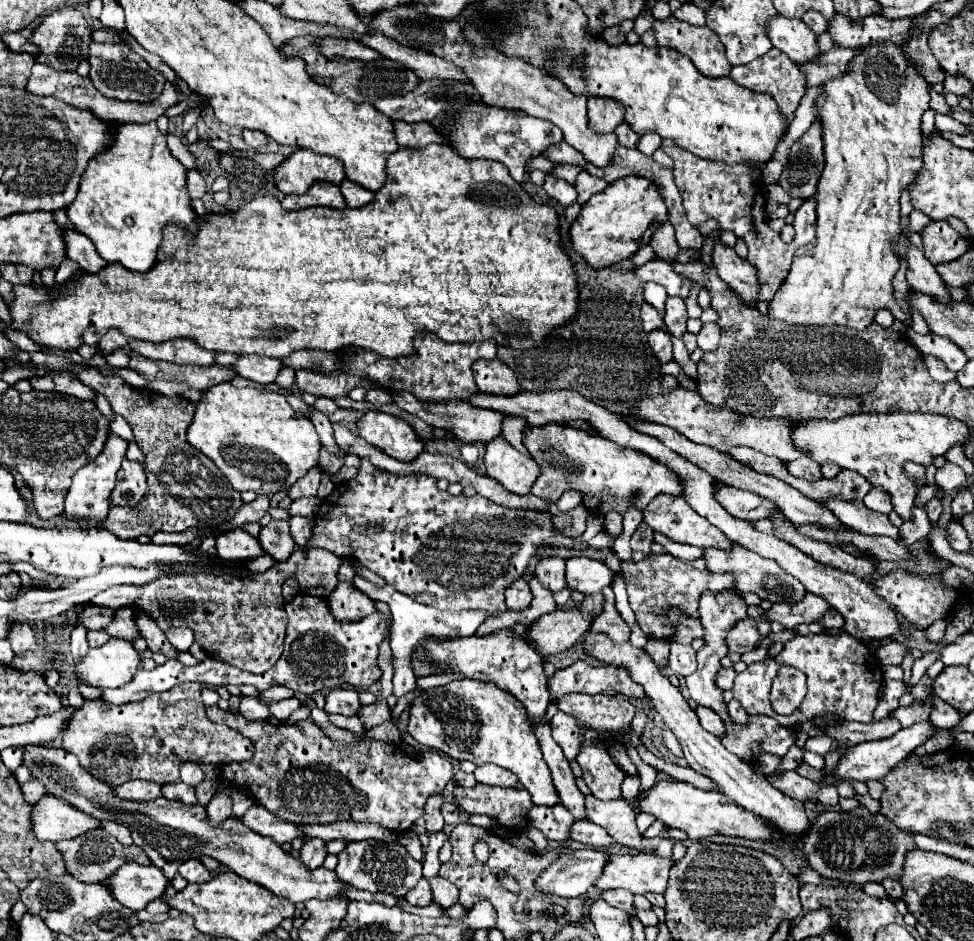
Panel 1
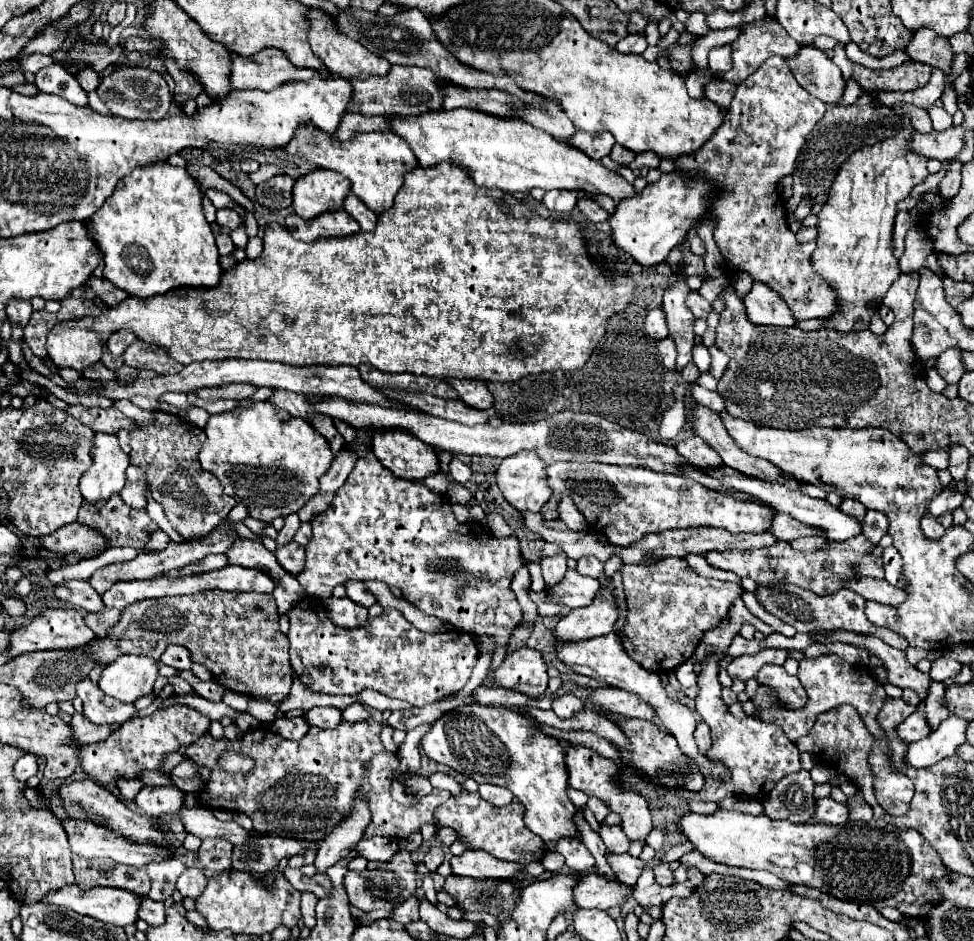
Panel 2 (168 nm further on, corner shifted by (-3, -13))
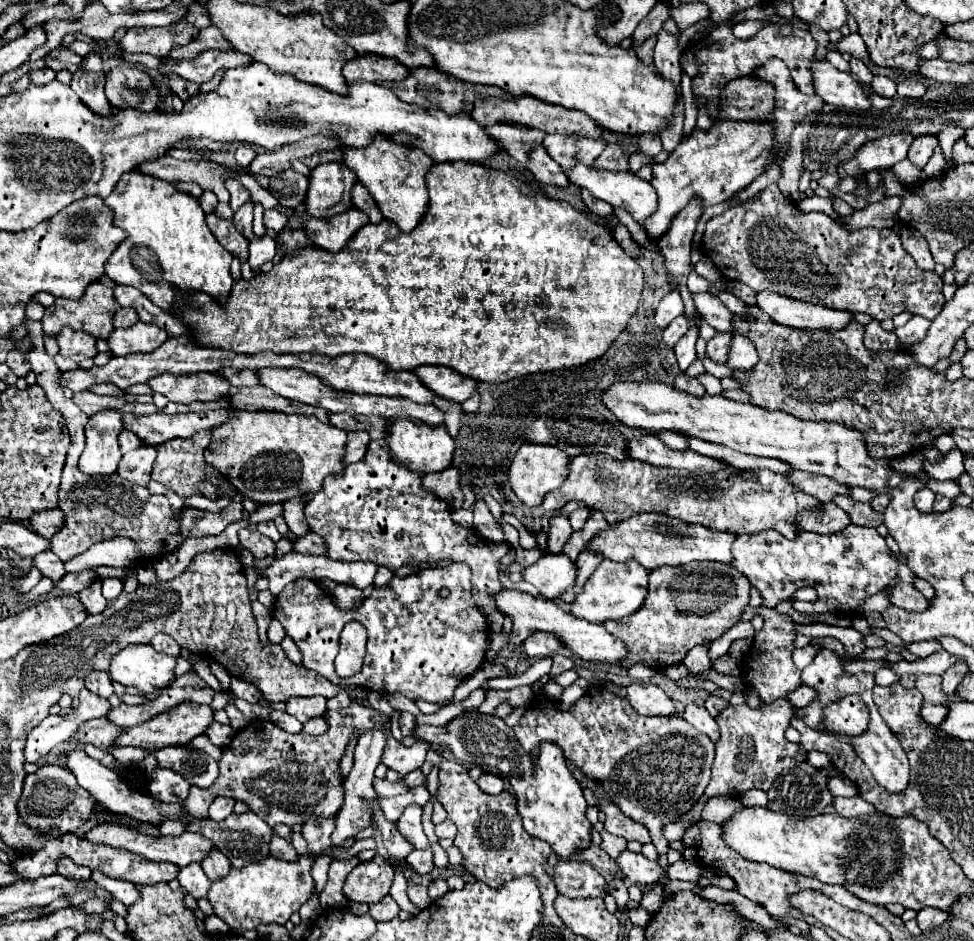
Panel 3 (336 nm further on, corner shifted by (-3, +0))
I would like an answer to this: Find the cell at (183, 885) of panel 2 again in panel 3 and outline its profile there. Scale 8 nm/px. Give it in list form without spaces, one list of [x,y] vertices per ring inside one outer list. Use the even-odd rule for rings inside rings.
[[[190,864],[190,866],[182,868],[178,874],[178,882],[196,900],[204,898],[210,888],[210,880],[206,880],[206,874],[202,872],[200,864]]]

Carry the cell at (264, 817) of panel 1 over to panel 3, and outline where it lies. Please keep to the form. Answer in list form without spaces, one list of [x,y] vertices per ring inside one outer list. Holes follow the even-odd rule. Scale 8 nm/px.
[[[82,748],[68,750],[68,752],[64,752],[64,756],[66,756],[66,766],[78,778],[78,784],[84,790],[88,790],[94,796],[94,800],[100,802],[110,812],[126,814],[126,816],[132,816],[132,818],[142,820],[142,822],[158,822],[158,824],[166,818],[182,816],[182,804],[162,804],[160,800],[154,800],[152,796],[146,796],[142,792],[134,792],[134,788],[130,788],[114,770],[110,770],[110,768],[102,766],[100,762],[92,760]]]

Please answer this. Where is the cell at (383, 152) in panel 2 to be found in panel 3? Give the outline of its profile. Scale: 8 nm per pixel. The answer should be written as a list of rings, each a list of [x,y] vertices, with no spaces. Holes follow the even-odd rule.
[[[376,136],[376,140],[362,150],[346,148],[344,164],[356,172],[358,180],[374,196],[384,218],[394,222],[402,232],[410,232],[414,226],[418,226],[428,210],[426,172],[434,164],[424,152],[402,148],[402,144],[390,144],[390,140],[382,140],[382,136]]]

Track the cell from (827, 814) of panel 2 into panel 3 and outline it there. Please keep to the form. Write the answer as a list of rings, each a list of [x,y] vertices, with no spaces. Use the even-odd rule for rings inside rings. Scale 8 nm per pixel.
[[[860,796],[850,798],[850,800],[842,800],[842,798],[834,798],[834,810],[844,816],[844,818],[854,818],[854,816],[870,816],[876,814],[876,808],[862,800]]]

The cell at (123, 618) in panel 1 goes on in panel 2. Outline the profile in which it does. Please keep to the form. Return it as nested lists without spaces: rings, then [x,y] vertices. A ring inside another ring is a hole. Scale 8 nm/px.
[[[106,607],[106,613],[90,613],[90,615],[86,615],[86,623],[90,625],[90,629],[100,639],[106,639],[110,629],[116,627],[118,621],[120,621],[120,611],[118,609],[108,609],[108,607]]]

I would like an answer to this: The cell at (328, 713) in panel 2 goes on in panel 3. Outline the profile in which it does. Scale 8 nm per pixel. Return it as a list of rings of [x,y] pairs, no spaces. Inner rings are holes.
[[[322,696],[290,698],[290,700],[286,700],[286,712],[296,716],[304,724],[304,722],[318,718],[326,712],[326,700],[322,700]]]

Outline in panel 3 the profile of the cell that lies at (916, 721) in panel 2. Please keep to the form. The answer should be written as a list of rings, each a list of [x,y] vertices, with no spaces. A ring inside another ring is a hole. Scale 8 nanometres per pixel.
[[[924,704],[922,710],[920,710],[920,718],[926,720],[926,724],[932,724],[932,726],[940,726],[944,722],[946,714],[948,714],[948,708],[936,706],[936,704]]]

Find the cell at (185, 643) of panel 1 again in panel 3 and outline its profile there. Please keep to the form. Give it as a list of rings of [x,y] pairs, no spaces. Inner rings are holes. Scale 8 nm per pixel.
[[[156,634],[150,644],[152,644],[152,648],[158,650],[158,652],[164,652],[164,654],[168,654],[168,656],[180,656],[178,644],[174,644],[174,640],[170,640],[170,636],[166,636],[166,634]]]

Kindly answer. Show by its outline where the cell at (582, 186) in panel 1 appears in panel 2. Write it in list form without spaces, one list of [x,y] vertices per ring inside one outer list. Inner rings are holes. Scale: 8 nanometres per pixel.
[[[584,197],[584,199],[578,199],[578,209],[592,221],[592,223],[600,223],[600,221],[606,221],[608,219],[608,211],[604,211],[596,201]]]

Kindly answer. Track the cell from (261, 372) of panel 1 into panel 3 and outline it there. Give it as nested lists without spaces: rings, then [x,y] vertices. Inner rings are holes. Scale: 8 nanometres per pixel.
[[[186,374],[186,376],[154,376],[146,382],[152,392],[164,394],[170,402],[180,402],[180,404],[192,404],[192,402],[208,402],[208,400],[218,400],[228,394],[230,384],[222,380],[216,374]]]

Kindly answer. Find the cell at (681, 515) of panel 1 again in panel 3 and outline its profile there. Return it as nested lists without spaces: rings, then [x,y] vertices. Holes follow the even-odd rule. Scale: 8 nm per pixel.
[[[850,524],[850,528],[822,536],[814,532],[800,532],[798,540],[786,540],[778,532],[760,532],[758,536],[738,536],[734,542],[734,568],[738,568],[744,576],[748,576],[750,584],[760,592],[764,598],[762,606],[776,608],[782,600],[788,600],[798,588],[812,586],[818,592],[815,602],[794,600],[793,608],[803,614],[860,614],[858,608],[862,608],[864,600],[868,596],[874,596],[882,590],[886,590],[888,582],[898,576],[898,562],[892,556],[892,550],[886,546],[886,540],[874,530]]]

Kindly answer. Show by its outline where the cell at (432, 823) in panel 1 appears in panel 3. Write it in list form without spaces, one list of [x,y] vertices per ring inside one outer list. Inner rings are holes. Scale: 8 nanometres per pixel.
[[[412,850],[404,858],[404,868],[410,868],[416,874],[428,874],[434,868],[432,850]]]

